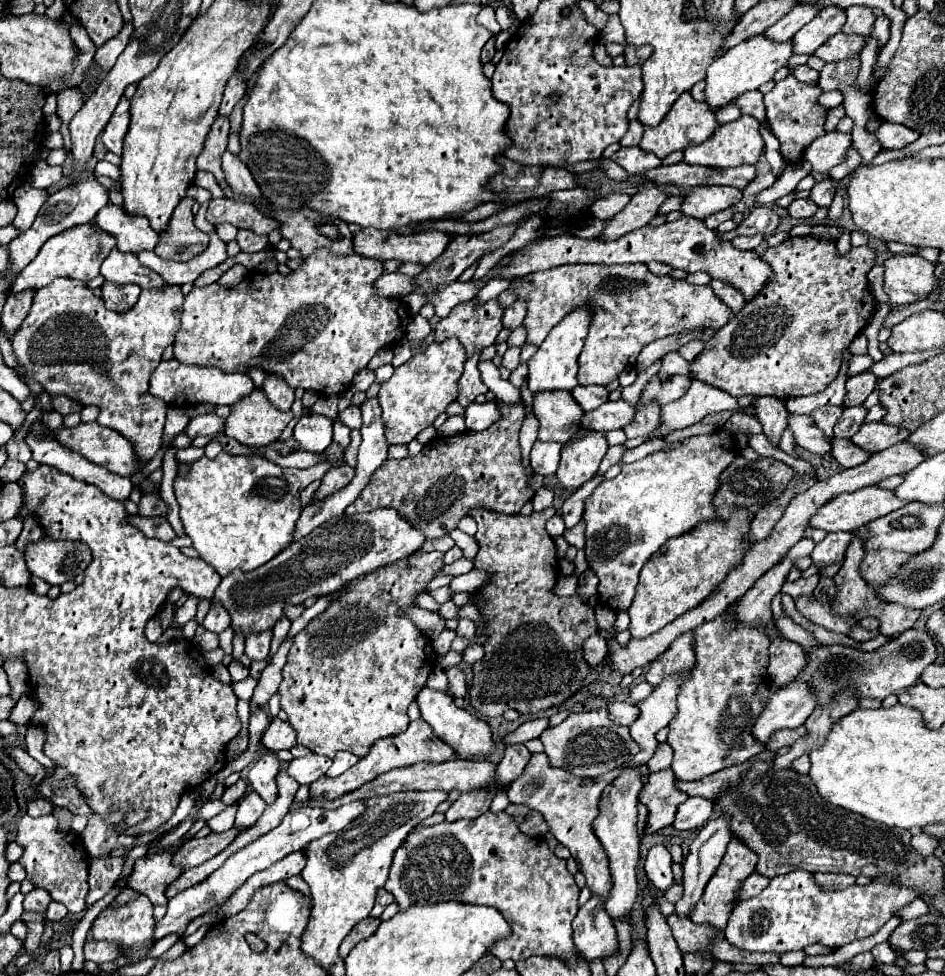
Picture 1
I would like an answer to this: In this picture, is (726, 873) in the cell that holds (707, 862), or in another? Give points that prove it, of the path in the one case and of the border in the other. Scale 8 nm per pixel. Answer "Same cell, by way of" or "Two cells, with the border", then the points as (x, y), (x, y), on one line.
Two cells, with the border (704, 892), (708, 881), (710, 881), (712, 875), (716, 873), (716, 869), (720, 866), (729, 843)

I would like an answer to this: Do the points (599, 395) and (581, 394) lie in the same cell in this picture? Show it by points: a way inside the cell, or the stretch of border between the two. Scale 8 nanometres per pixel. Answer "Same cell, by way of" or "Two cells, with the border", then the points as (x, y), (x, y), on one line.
Same cell, by way of (591, 389)

